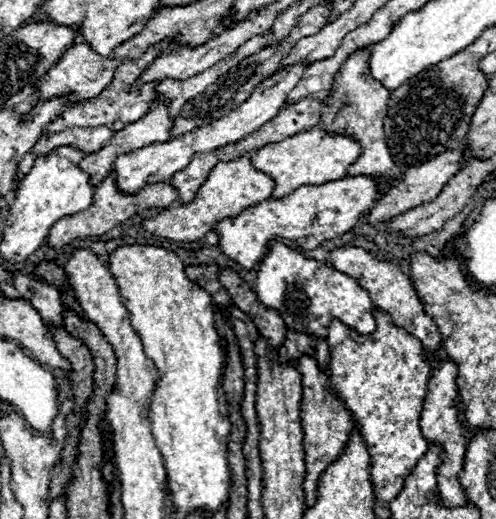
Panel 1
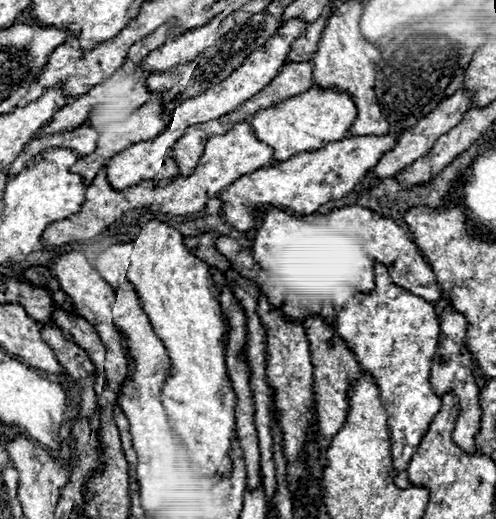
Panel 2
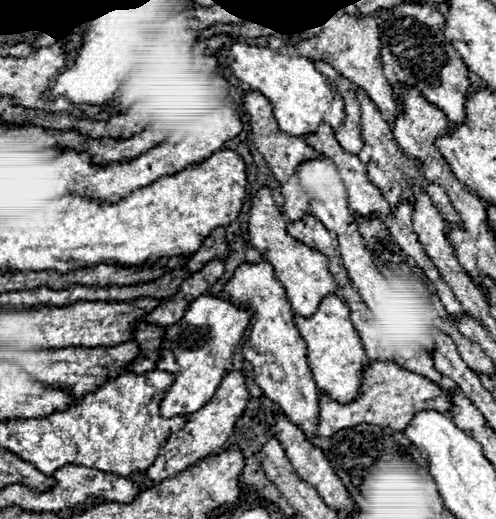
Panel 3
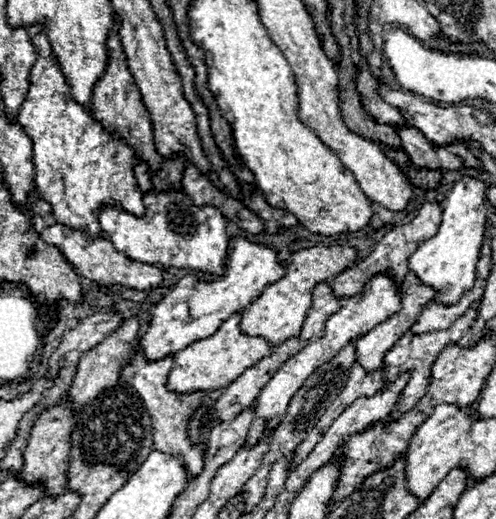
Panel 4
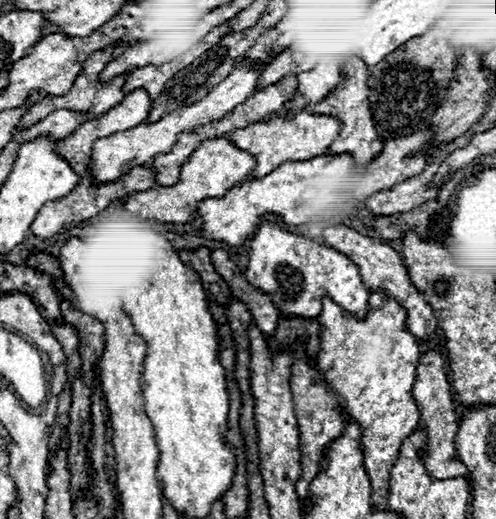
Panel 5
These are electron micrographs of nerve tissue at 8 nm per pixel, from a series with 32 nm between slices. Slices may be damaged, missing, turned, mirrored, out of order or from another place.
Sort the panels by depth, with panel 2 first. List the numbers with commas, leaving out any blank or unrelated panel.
2, 3, 1, 4, 5

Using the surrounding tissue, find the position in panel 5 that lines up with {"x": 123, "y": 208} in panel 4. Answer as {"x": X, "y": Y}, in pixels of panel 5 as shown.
{"x": 341, "y": 305}

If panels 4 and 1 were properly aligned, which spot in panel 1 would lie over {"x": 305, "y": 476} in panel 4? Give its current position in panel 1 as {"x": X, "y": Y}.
{"x": 251, "y": 24}

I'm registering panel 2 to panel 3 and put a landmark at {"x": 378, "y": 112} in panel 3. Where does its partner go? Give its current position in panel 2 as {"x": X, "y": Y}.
{"x": 55, "y": 116}

